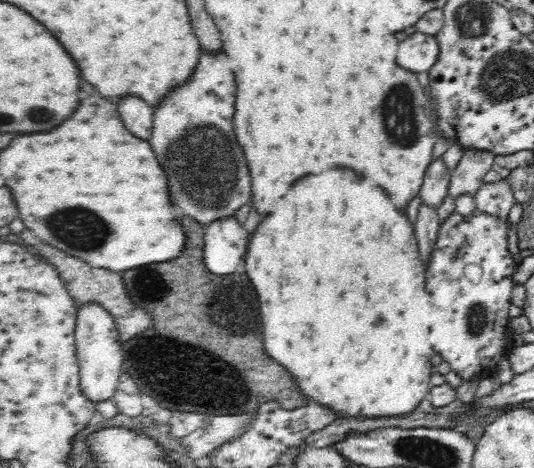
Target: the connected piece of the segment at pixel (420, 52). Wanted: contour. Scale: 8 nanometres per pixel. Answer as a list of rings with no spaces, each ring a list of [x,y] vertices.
[[[416,31],[399,46],[399,64],[413,72],[427,72],[438,63],[441,47],[437,35]]]

